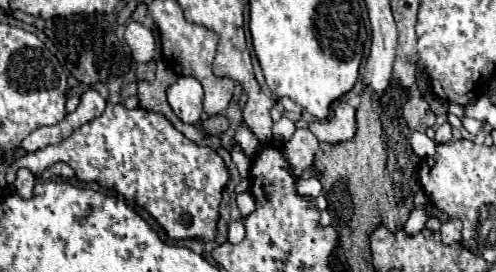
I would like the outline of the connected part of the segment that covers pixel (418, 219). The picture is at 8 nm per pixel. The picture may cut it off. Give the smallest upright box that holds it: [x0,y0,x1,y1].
[406,207,428,233]

